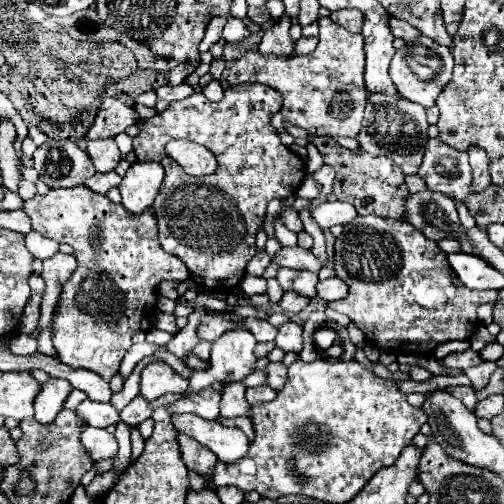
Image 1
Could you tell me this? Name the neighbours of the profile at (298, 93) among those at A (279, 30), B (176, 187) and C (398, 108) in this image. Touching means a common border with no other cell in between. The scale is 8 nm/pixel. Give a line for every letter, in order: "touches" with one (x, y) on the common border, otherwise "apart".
A: touches (274, 54)
B: touches (267, 85)
C: touches (363, 115)

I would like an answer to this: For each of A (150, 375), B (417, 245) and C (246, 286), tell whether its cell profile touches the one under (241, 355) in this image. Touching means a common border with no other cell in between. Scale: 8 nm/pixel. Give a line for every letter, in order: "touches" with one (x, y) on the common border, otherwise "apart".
A: touches (173, 394)
B: apart
C: apart

